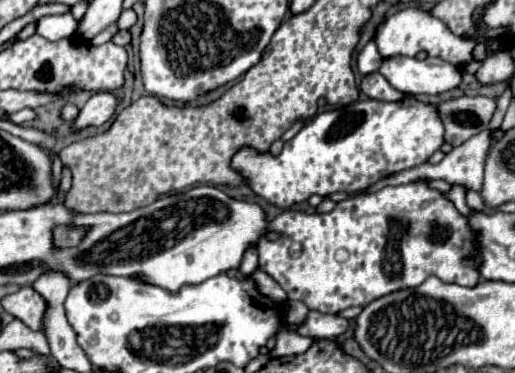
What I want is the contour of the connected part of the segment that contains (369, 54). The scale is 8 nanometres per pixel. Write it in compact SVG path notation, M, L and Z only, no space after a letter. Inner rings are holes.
M370 41L370 43L360 51L360 55L358 55L356 61L358 61L358 71L360 71L362 75L368 75L368 73L380 69L382 57L380 57L374 41Z

